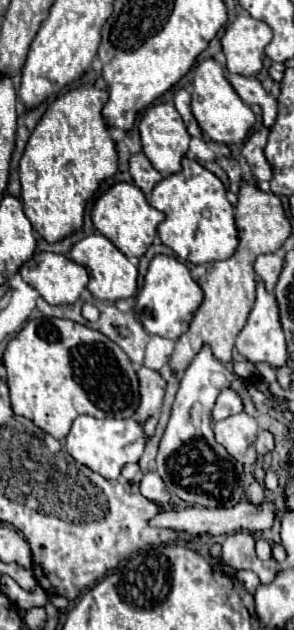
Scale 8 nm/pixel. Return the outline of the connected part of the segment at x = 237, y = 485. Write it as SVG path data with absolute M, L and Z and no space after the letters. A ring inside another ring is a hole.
M204 346L198 352L198 356L190 362L188 370L184 372L184 376L180 380L176 402L172 406L172 416L170 416L166 432L164 432L162 440L160 440L156 464L158 464L158 474L164 480L168 492L176 494L180 500L184 500L188 504L204 506L204 508L232 508L242 500L242 494L244 494L244 470L242 470L242 464L236 462L226 452L224 446L216 444L214 432L212 432L212 408L214 408L214 402L216 402L218 394L224 388L232 386L232 382L234 380L228 380L226 366L212 356L208 346Z

